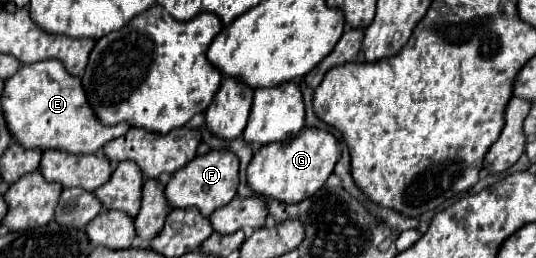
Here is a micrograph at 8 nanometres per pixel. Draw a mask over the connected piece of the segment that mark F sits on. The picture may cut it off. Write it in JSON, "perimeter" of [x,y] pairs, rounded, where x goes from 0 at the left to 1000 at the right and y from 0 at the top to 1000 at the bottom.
{"perimeter":[[[390,585],[386,601],[364,609],[341,655],[319,678],[308,733],[308,764],[319,802],[330,810],[368,802],[375,833],[390,841],[401,810],[424,795],[442,756],[442,725],[446,725],[446,609],[431,585]]]}

